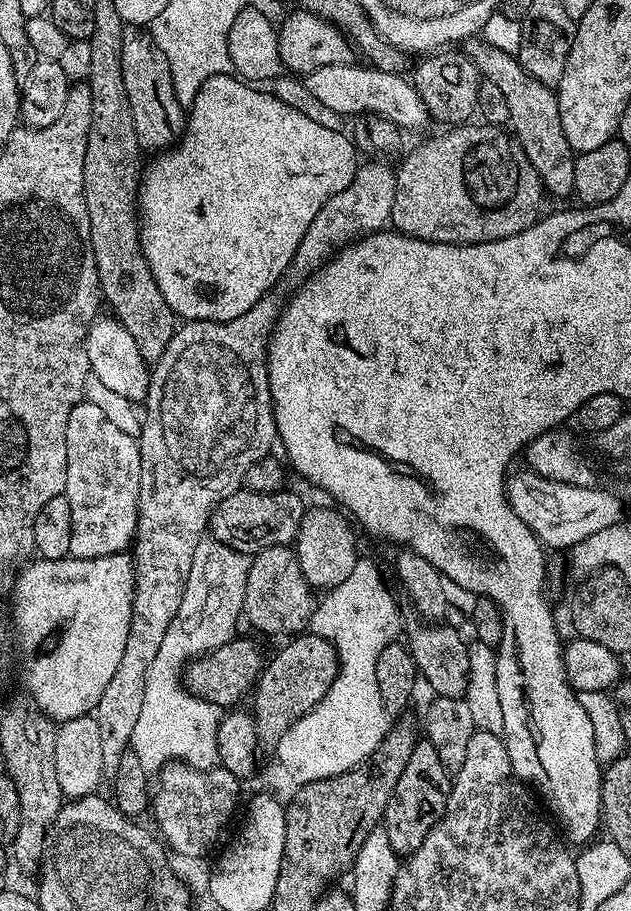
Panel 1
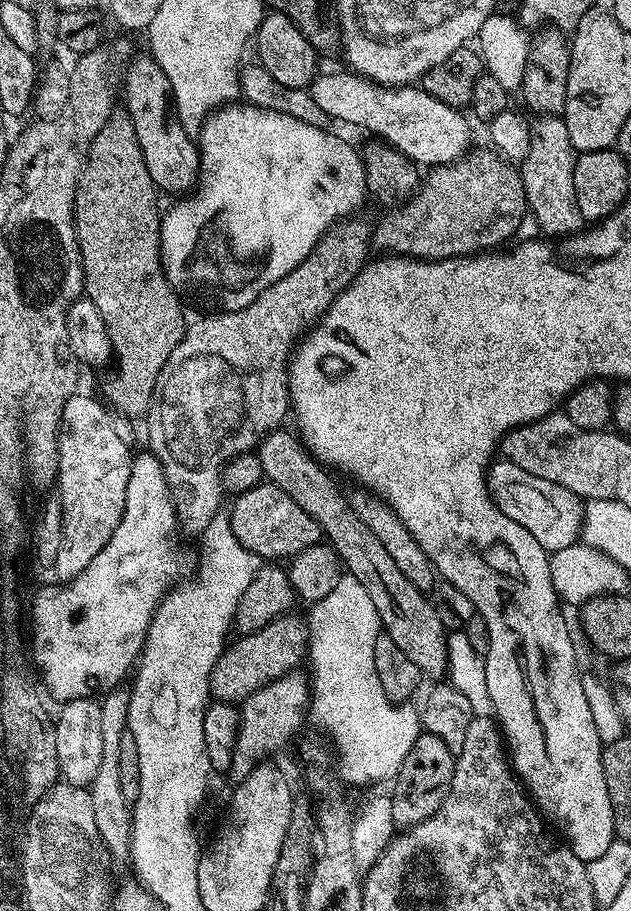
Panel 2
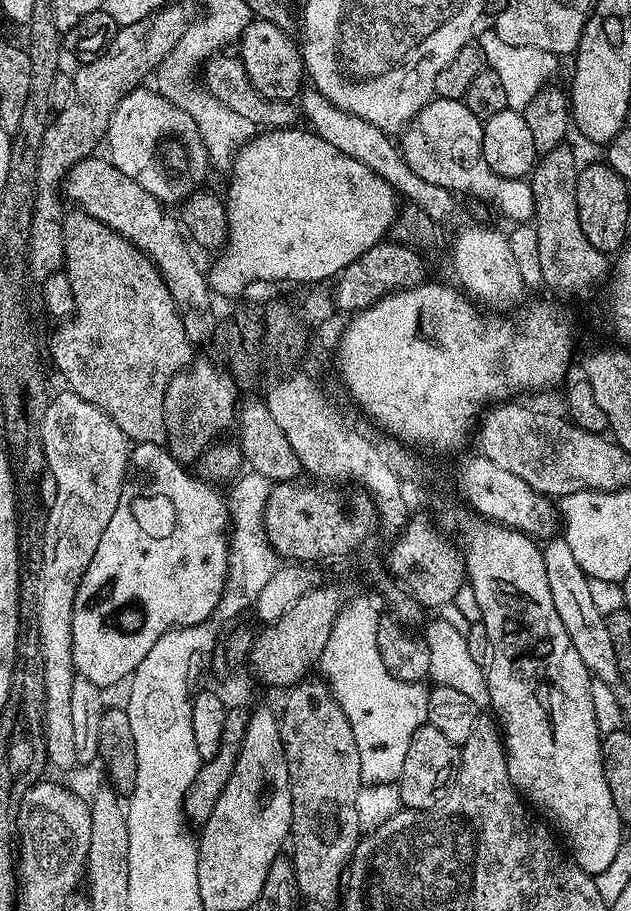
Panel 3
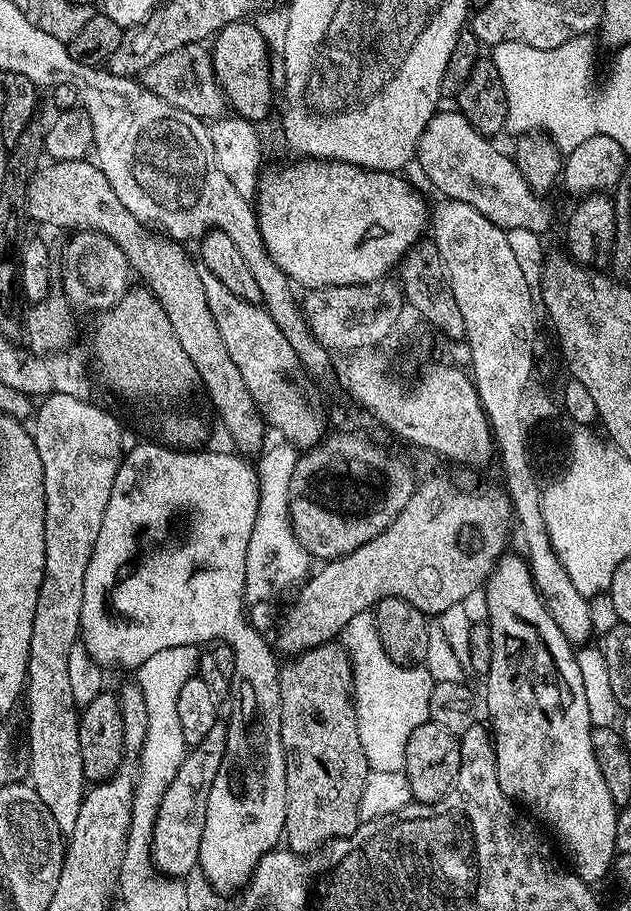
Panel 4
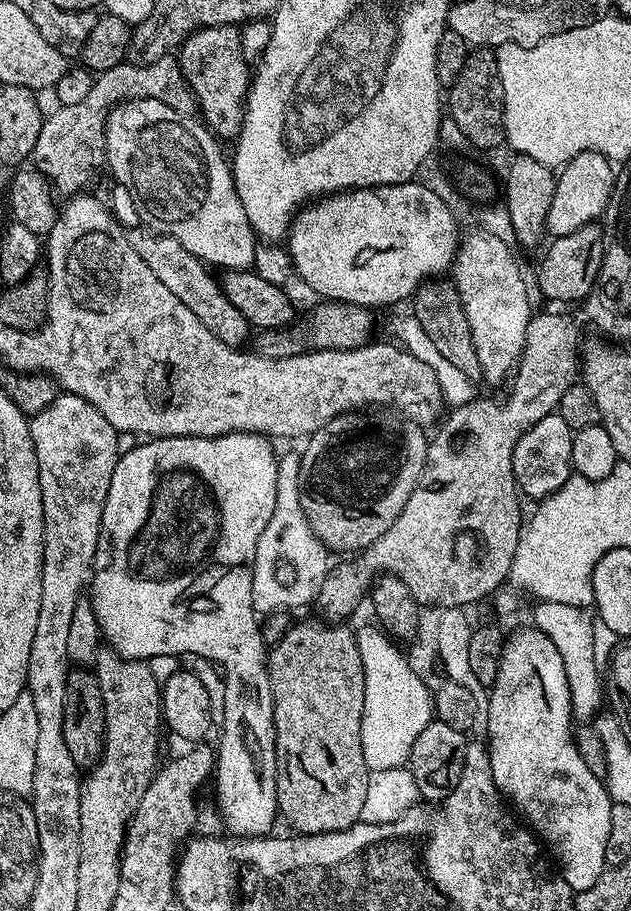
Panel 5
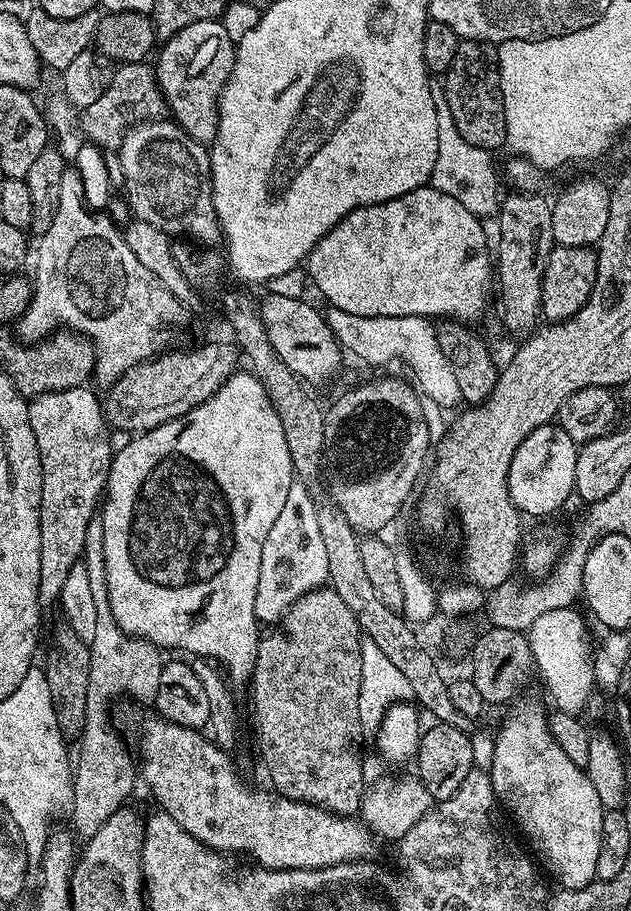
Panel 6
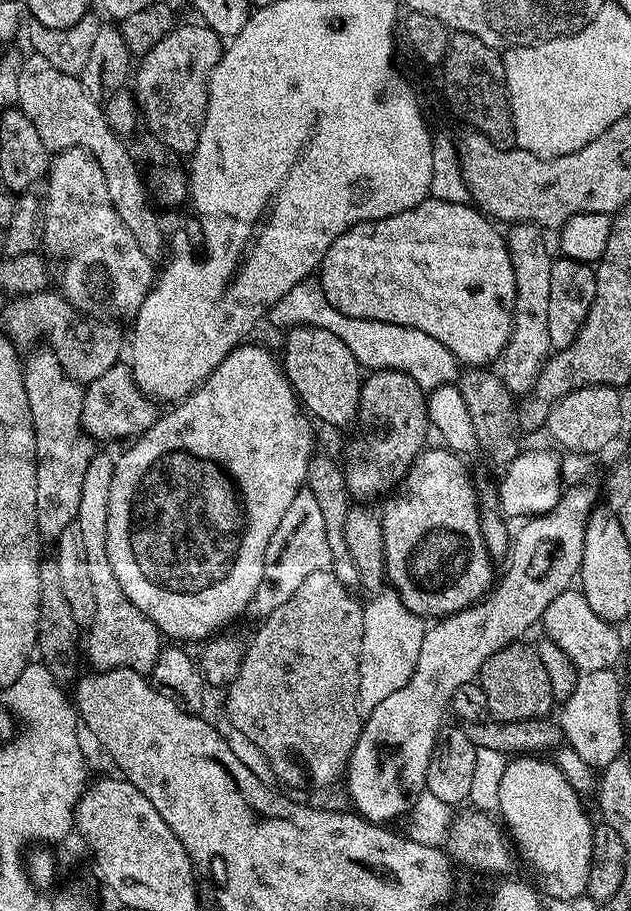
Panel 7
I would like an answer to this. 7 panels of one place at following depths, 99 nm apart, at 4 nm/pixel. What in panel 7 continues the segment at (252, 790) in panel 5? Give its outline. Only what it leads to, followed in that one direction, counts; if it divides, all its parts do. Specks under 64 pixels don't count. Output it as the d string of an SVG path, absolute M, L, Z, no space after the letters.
M241 343L230 354L226 354L226 358L222 358L222 362L217 368L204 379L204 383L191 392L190 395L184 397L175 405L173 412L166 411L159 417L156 424L152 428L146 429L144 433L138 435L129 443L129 448L125 450L116 460L116 469L114 470L114 478L110 482L110 518L106 522L106 554L110 554L110 567L114 570L118 583L122 585L122 590L126 590L126 598L130 598L130 602L134 602L134 606L138 606L138 610L142 610L142 614L146 614L146 618L150 618L150 622L154 622L154 626L165 637L168 636L169 641L184 642L180 640L200 640L204 642L213 634L219 633L227 624L232 624L240 615L256 599L256 591L258 590L258 582L262 582L262 566L266 562L266 546L270 546L270 538L274 538L274 530L278 530L279 524L282 523L282 514L286 514L286 510L290 510L290 502L294 502L294 498L305 487L308 478L308 464L311 462L314 449L312 449L312 424L313 421L306 415L305 409L299 400L296 399L295 392L292 391L292 383L289 382L287 376L284 375L284 369L281 361L276 360L264 348L259 348L256 344Z

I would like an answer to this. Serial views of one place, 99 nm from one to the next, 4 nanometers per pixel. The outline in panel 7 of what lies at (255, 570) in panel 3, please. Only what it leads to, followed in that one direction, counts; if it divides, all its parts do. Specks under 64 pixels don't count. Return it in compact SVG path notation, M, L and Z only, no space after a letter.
M301 490L290 502L290 510L282 514L282 523L274 530L274 538L270 538L270 546L266 546L266 562L262 566L262 582L258 582L254 608L266 617L282 602L290 599L290 594L298 590L298 585L309 574L329 571L332 567L329 543L326 542L325 523L322 520L321 507L317 499L308 490Z

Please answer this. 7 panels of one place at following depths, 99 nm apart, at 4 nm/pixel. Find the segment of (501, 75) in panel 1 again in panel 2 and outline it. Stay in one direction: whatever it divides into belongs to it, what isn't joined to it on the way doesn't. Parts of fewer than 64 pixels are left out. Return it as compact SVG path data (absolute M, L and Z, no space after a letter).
M537 115L535 119L531 121L529 153L519 165L528 212L538 220L538 226L545 237L574 236L586 224L574 194L574 166L578 153L570 142L570 134L563 118Z

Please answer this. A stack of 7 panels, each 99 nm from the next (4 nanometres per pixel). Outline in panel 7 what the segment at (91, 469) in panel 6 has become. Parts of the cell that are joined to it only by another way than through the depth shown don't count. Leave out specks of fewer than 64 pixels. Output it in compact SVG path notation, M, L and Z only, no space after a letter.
M43 350L33 360L23 363L26 402L30 402L30 418L34 426L36 439L36 481L38 482L38 506L36 521L41 537L45 541L59 541L66 529L76 522L79 503L82 502L82 482L86 479L86 466L95 458L98 451L97 441L89 436L83 426L82 410L85 389L77 380L64 373L64 367L58 362L55 352Z

